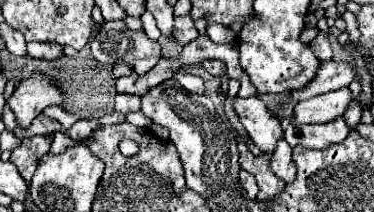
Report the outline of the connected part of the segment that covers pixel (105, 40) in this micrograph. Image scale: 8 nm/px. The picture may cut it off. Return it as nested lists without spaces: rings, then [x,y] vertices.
[[[122,20],[104,22],[98,36],[90,42],[92,56],[108,66],[128,64],[136,74],[146,74],[162,58],[162,48],[144,32],[130,30]]]

